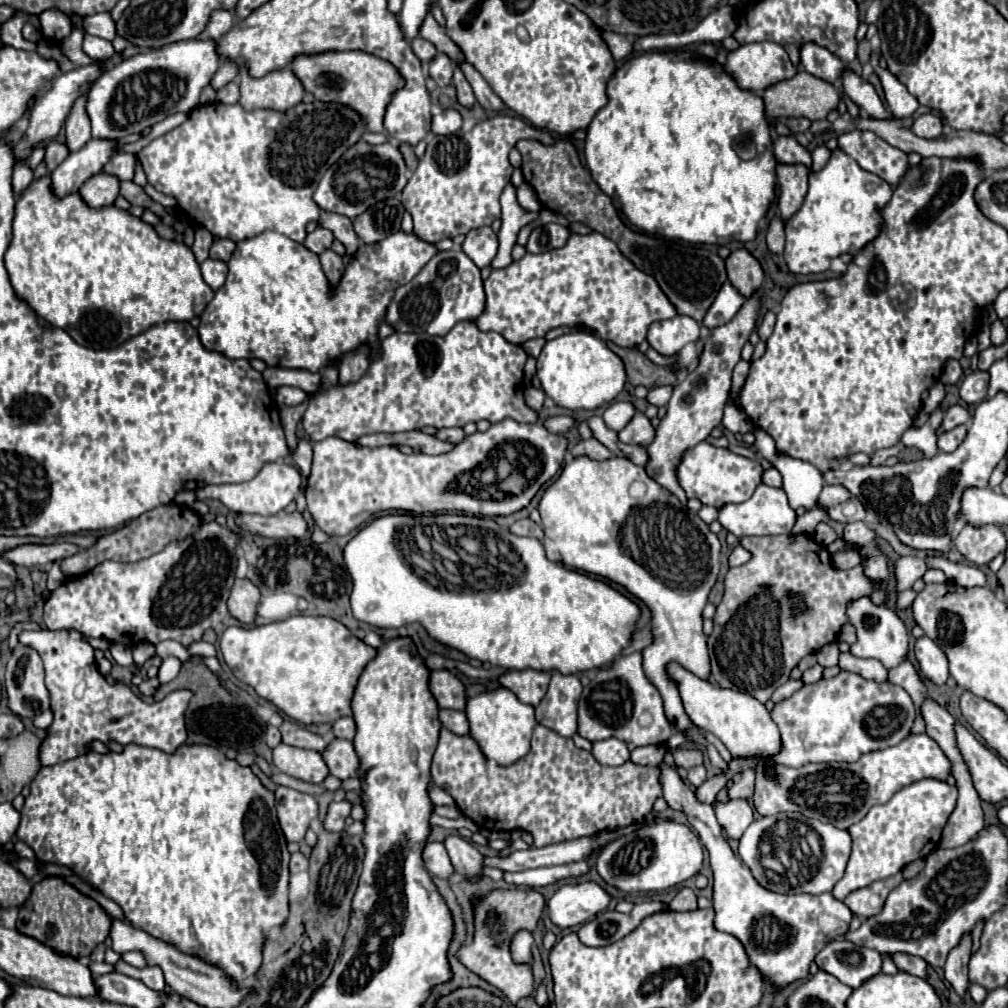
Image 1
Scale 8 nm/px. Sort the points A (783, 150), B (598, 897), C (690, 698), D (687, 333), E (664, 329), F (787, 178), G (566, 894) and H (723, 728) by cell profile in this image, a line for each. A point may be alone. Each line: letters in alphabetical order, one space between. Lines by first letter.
A
B G
C H
D E
F

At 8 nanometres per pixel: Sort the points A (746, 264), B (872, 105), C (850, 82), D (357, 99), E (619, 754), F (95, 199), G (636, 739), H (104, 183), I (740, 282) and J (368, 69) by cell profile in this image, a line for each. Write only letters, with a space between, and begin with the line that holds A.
A I
B C
D J
E
F H
G

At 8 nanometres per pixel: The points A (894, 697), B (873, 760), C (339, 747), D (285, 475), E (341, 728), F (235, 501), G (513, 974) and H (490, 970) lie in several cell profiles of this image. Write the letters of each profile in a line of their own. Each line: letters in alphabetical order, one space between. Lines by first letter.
A
B
C
D F
E
G H

